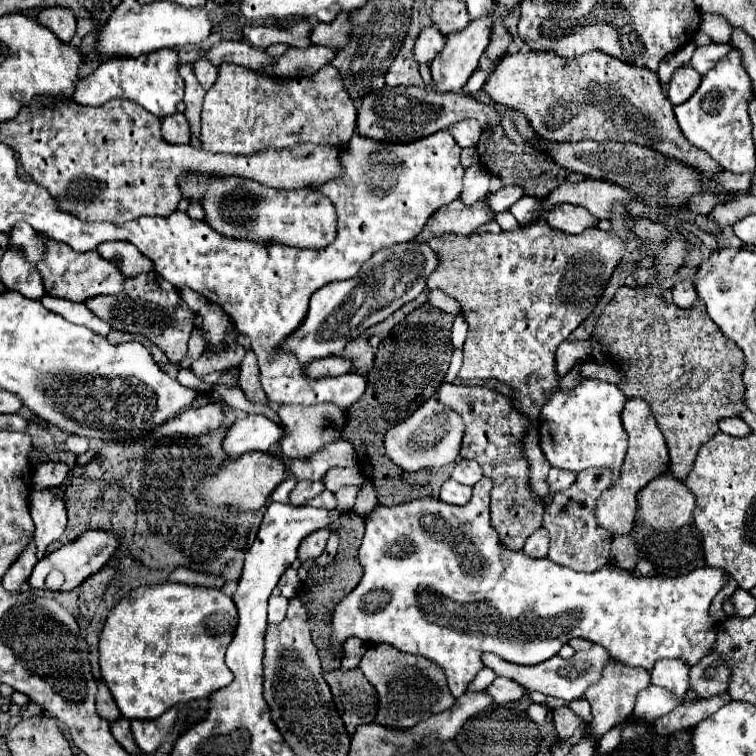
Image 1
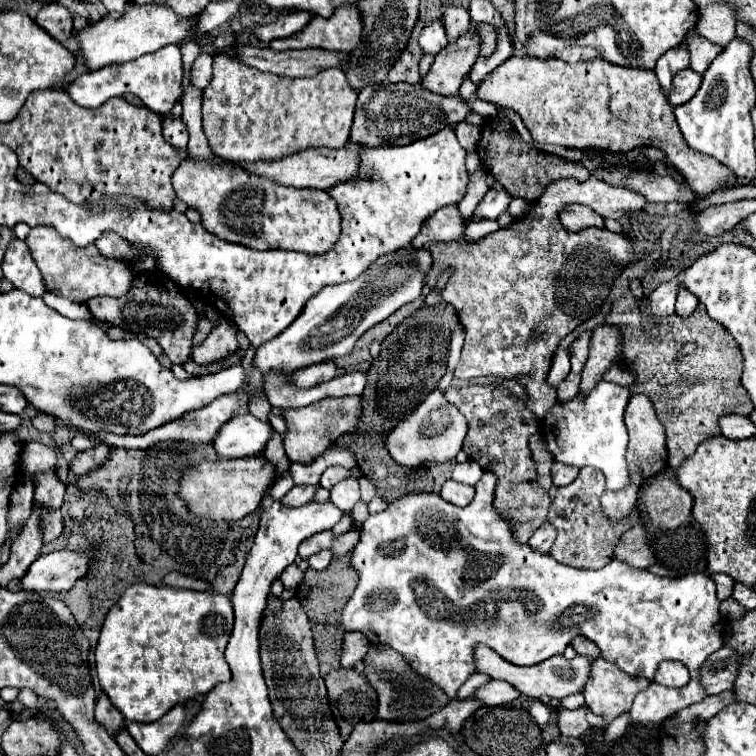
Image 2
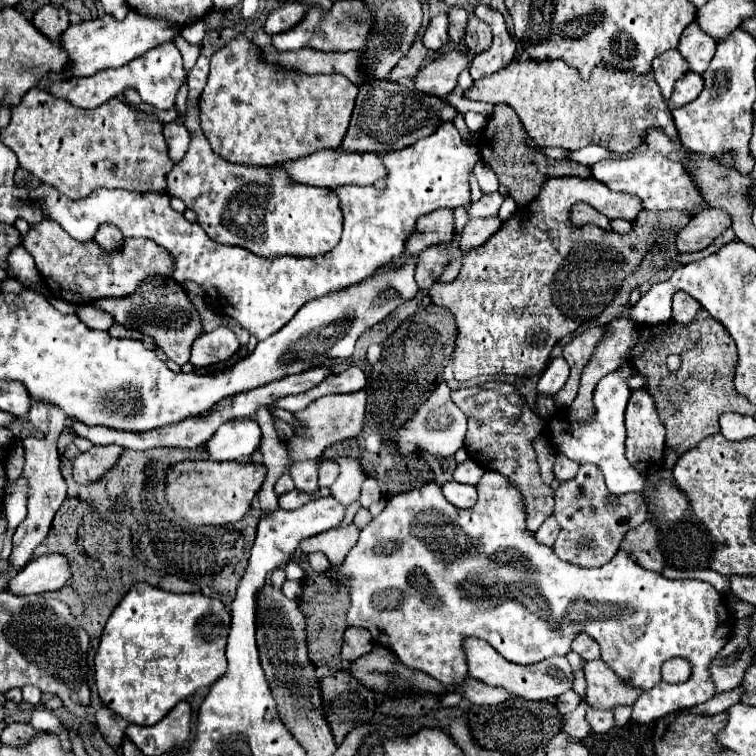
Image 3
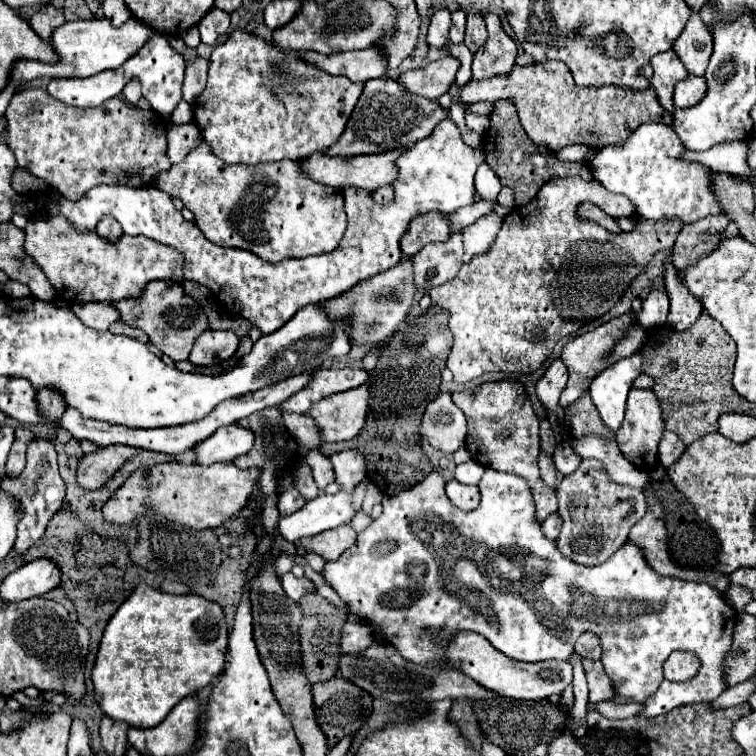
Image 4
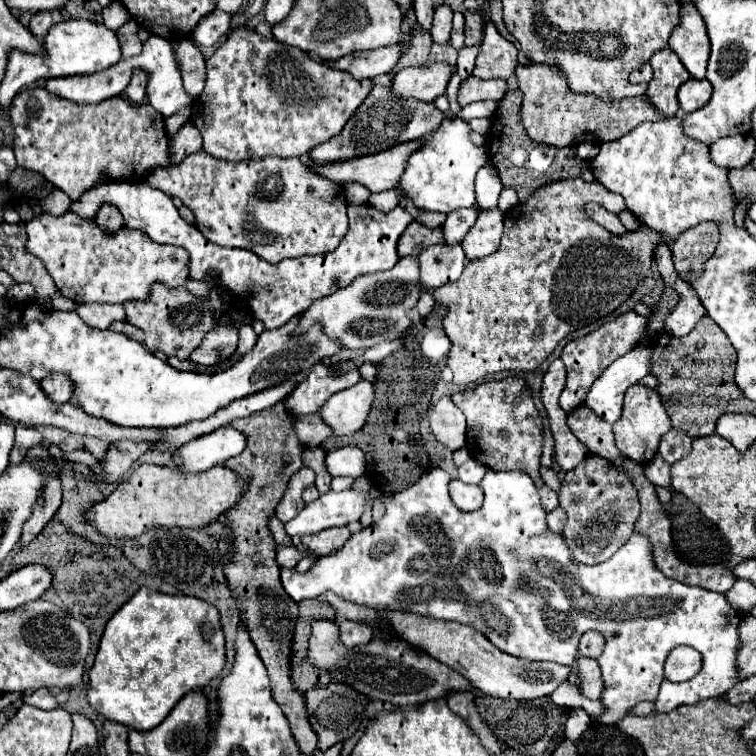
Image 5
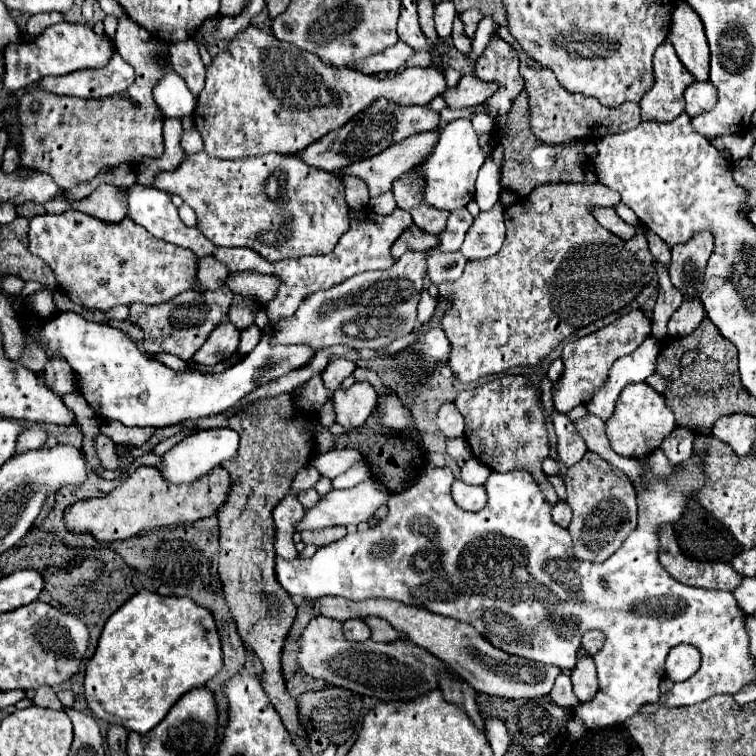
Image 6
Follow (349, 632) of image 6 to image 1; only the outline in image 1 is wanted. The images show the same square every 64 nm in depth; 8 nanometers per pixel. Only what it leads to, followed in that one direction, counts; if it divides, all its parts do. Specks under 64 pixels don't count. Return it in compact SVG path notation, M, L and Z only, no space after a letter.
M350 636L344 644L342 644L342 650L344 650L344 656L342 656L342 668L344 670L352 670L360 664L360 658L366 650L366 644L364 640L356 638L356 636Z

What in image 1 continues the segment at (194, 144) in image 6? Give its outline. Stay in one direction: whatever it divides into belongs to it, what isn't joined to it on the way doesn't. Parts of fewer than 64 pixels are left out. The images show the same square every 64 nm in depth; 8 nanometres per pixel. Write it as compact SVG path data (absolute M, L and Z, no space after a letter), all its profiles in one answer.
M172 114L168 118L162 118L162 138L170 144L190 142L190 126L184 114Z

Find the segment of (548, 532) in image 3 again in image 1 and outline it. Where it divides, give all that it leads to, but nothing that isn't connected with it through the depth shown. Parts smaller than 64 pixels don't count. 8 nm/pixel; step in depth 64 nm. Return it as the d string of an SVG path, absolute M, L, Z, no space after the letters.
M538 528L538 530L526 540L526 544L524 544L522 550L524 550L528 556L544 558L544 556L548 554L548 544L550 544L548 532L544 532L544 528Z

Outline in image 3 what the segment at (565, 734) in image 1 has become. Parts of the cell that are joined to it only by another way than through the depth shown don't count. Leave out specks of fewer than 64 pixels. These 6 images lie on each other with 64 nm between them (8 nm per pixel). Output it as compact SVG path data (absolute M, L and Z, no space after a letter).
M582 702L572 714L566 714L566 716L564 716L564 722L562 722L562 724L564 724L562 730L568 732L568 734L570 734L572 738L576 738L576 740L586 738L586 734L590 732L590 726L588 726L588 722L586 722L586 718L584 718L586 708L588 708L588 704Z

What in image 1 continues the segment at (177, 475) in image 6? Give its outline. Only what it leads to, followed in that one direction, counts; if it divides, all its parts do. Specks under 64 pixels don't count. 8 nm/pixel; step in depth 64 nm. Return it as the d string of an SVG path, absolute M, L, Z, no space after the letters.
M246 414L228 428L228 436L224 436L224 452L230 458L242 456L244 452L268 452L278 448L282 438L282 426L260 414Z

